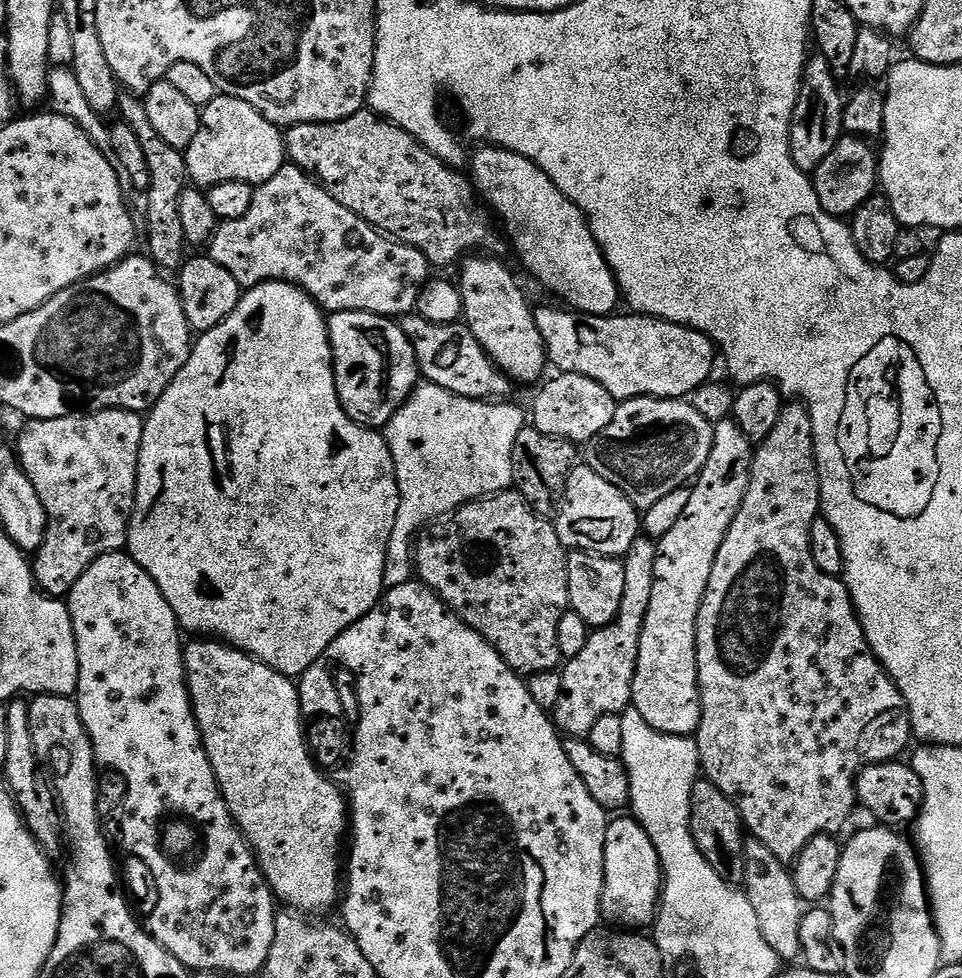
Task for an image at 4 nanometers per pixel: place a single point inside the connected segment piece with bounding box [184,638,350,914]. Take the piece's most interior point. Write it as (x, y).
(294, 818)

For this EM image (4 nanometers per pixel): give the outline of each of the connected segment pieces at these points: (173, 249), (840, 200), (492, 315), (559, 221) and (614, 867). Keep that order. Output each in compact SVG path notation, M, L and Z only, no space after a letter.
M122 92L119 96L117 111L123 123L130 126L141 143L142 154L145 155L147 170L150 171L151 182L146 189L148 195L148 249L147 255L161 270L178 270L190 252L186 234L182 234L182 222L178 215L178 202L184 189L188 186L187 168L183 151L167 146L159 137L157 130L147 117L143 101L134 94Z
M847 134L841 135L834 150L830 150L830 155L826 157L826 162L822 162L822 166L818 166L816 171L811 173L810 179L816 191L816 203L822 206L826 214L834 218L850 218L877 191L880 162L877 149L872 149L868 144L871 143L867 139Z
M484 254L469 255L458 268L458 287L464 307L463 323L467 324L474 338L478 338L482 350L486 350L493 364L509 380L517 385L535 385L545 375L544 364L546 368L549 359L536 325L533 305L528 305L515 274L502 261L480 255Z
M484 146L481 149L481 152L472 156L470 179L481 201L495 213L498 220L500 215L500 220L512 239L512 248L516 251L517 258L524 263L525 270L542 287L549 288L558 299L565 300L560 302L569 309L586 316L613 315L617 311L616 303L619 305L622 300L620 287L616 285L616 276L610 270L582 210L578 210L578 206L574 206L574 202L570 202L570 198L566 198L566 194L562 194L558 186L554 186L552 179L537 164L522 158L522 154L514 154L495 146Z
M620 814L609 819L606 830L606 846L604 847L604 889L600 903L600 915L609 925L620 930L644 930L656 918L656 909L660 906L662 891L662 873L658 850L654 850L654 842L650 842L650 834L631 815Z

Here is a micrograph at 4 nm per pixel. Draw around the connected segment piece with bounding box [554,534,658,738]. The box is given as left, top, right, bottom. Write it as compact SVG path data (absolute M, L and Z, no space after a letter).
M643 534L636 537L636 541L622 558L626 583L622 606L618 606L614 622L589 631L586 646L582 646L581 652L563 665L560 672L562 698L558 698L554 723L565 737L587 738L601 718L620 716L631 705L634 674L638 666L638 646L642 642L646 610L650 610L650 594L654 594L657 547L657 541L650 540Z

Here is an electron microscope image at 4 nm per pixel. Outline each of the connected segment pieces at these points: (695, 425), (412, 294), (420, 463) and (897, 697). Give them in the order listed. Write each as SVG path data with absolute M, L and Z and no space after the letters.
M639 396L617 403L610 426L606 426L600 436L595 436L587 444L586 464L594 470L594 474L602 474L606 482L618 486L618 490L622 490L622 494L630 498L636 509L643 510L654 506L654 502L659 502L661 498L666 498L670 490L678 490L695 481L706 466L706 458L710 458L712 453L713 427L710 421L702 418L702 414L698 414L698 410L694 410L694 406L687 399L656 400L653 396Z
M291 162L285 163L284 167L278 170L278 174L274 174L274 178L270 178L270 182L259 185L256 188L254 202L250 202L250 210L246 210L246 214L242 214L242 218L234 218L233 220L217 223L216 233L212 235L210 255L214 262L218 262L218 266L222 266L225 270L230 270L230 274L234 274L234 278L240 283L241 289L247 290L256 288L259 284L273 282L293 284L296 288L301 288L307 296L311 296L316 305L328 314L333 312L369 312L370 314L378 314L389 318L403 318L416 312L418 298L430 279L428 259L417 248L409 244L399 243L385 236L373 224L367 224L362 218L358 218L358 214L346 210L346 206L342 206L342 202L335 200L324 189L319 180L309 176L303 168L297 168Z
M424 382L412 391L408 401L396 411L392 421L386 425L388 449L394 458L394 470L396 471L396 481L400 491L400 509L398 510L398 518L394 521L394 534L390 534L390 542L388 543L388 557L386 558L386 570L384 571L385 589L413 583L414 541L428 525L444 519L445 516L450 515L452 512L457 512L463 504L468 504L471 500L479 500L482 496L492 496L495 492L507 492L513 487L512 459L514 458L514 441L518 438L520 431L526 427L526 412L525 409L523 412L516 404L504 403L508 402L489 402L488 400L462 398L461 396L455 396L450 390L446 390L442 386Z
M788 402L785 403L782 414L778 418L778 422L774 425L774 430L770 430L770 434L766 434L766 438L759 441L758 447L755 449L752 457L752 473L750 474L750 482L746 490L746 498L742 502L742 506L738 510L738 514L730 526L730 530L726 534L726 538L718 550L718 558L714 558L714 570L710 570L710 582L708 583L706 594L702 598L702 606L698 614L698 626L696 627L696 665L698 666L698 678L700 679L700 709L702 710L702 718L700 719L700 729L697 730L694 737L698 750L700 751L700 767L703 775L711 784L716 784L718 790L722 790L722 794L726 794L730 797L734 802L734 806L738 806L740 816L744 820L744 827L751 834L751 837L762 842L764 846L769 847L772 853L774 853L774 858L785 862L796 861L802 854L806 842L810 842L810 838L839 833L839 828L851 818L852 811L857 811L856 779L861 770L871 764L885 764L888 760L897 759L897 757L901 755L899 752L907 746L908 740L911 741L913 739L912 719L908 713L906 702L902 698L900 691L896 689L895 682L888 677L887 670L880 665L880 661L877 660L876 656L873 654L870 642L866 638L866 634L860 625L860 617L856 615L856 607L852 605L852 595L849 594L847 586L845 586L841 577L831 576L822 570L818 570L818 562L814 562L814 554L810 550L810 530L820 515L820 479L818 478L818 470L816 469L814 426L812 425L810 414L803 403Z

